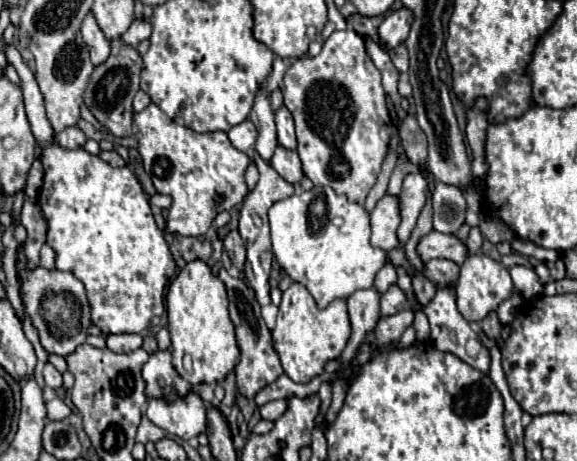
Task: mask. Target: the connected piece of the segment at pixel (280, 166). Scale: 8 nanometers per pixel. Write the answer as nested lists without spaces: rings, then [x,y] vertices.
[[[277,147],[273,159],[271,159],[271,167],[287,181],[291,183],[293,187],[301,187],[301,181],[305,177],[303,173],[303,167],[301,167],[301,161],[299,161],[299,155],[297,153],[291,153],[283,147]]]

